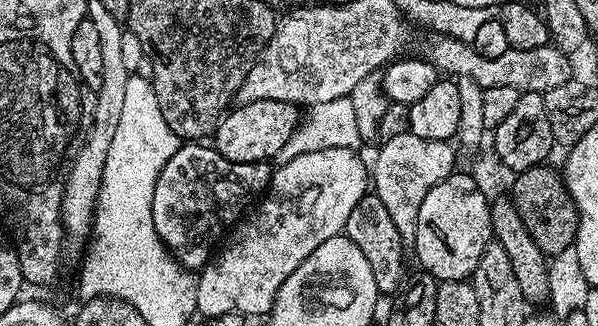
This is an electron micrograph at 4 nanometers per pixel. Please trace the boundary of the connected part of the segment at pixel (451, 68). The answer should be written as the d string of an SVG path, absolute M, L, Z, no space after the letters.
M434 34L429 43L427 58L438 72L449 77L460 77L475 81L481 87L491 85L511 85L511 89L526 91L547 92L555 89L555 85L563 85L574 78L575 71L569 64L570 56L552 45L539 49L523 49L522 51L509 50L499 57L479 57L470 44L453 36Z

